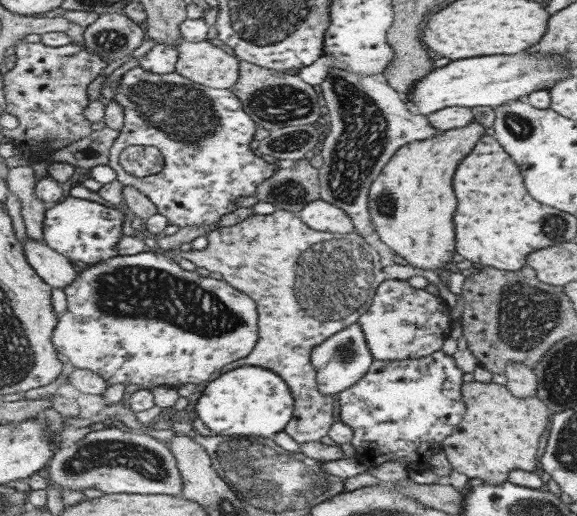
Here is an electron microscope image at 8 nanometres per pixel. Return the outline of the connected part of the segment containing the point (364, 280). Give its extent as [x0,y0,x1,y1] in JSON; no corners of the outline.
[175,209,389,445]

